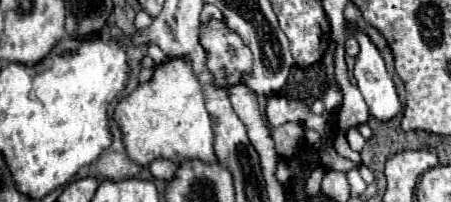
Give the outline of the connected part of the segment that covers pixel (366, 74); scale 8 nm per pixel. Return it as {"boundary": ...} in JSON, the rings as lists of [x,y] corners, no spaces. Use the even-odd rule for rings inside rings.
{"boundary":[[[354,22],[348,24],[348,30],[360,42],[360,54],[356,56],[354,64],[354,78],[370,108],[370,114],[378,120],[390,120],[400,116],[402,104],[378,48]]]}

